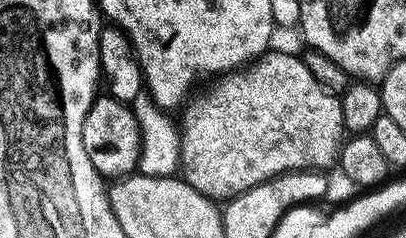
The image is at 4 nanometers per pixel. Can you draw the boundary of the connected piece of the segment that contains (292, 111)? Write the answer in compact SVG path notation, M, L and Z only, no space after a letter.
M266 51L240 70L230 70L214 79L217 81L206 92L199 93L197 97L194 95L184 105L185 117L179 120L180 171L192 188L214 201L228 201L259 186L264 180L283 176L286 172L329 170L325 168L338 163L341 146L347 136L340 99L317 80L311 70L307 70L300 55L273 51Z

